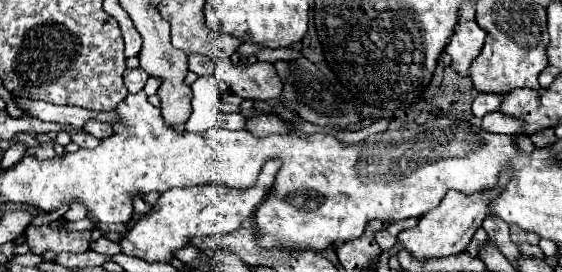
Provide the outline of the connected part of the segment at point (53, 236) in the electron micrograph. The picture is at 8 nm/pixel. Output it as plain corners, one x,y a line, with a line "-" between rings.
30,224
24,232
24,244
28,244
30,254
38,256
44,252
86,252
90,246
90,232
68,232
54,224

